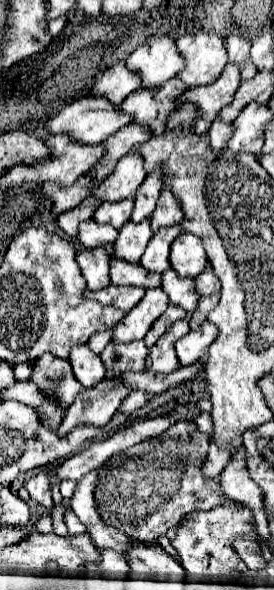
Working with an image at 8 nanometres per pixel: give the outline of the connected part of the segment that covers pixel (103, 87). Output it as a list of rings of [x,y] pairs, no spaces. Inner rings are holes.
[[[118,62],[110,70],[96,76],[96,86],[90,90],[90,94],[106,96],[108,100],[112,100],[112,104],[120,104],[138,88],[142,88],[138,72],[132,72],[126,62]]]

